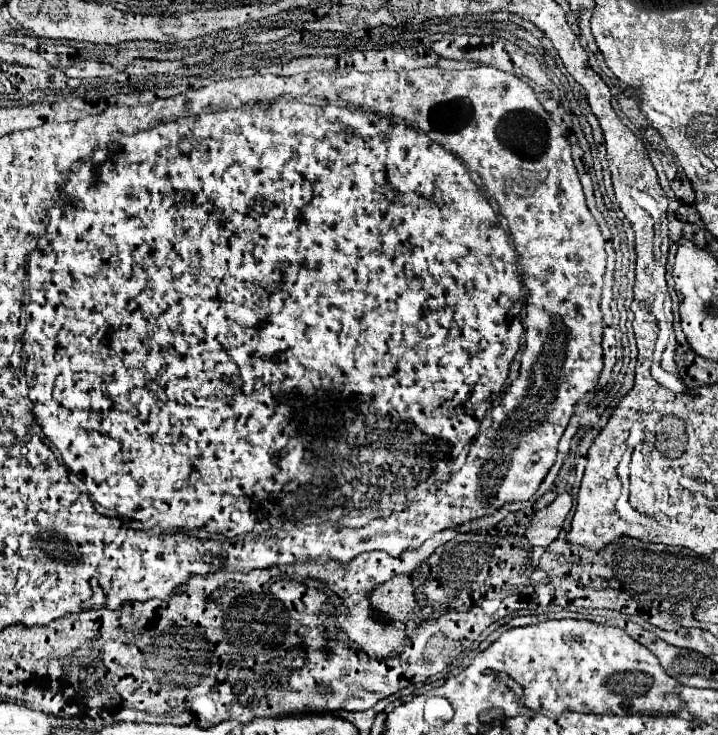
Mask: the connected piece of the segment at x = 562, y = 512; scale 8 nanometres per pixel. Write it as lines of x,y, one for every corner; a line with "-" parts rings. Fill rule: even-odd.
560,494
550,506
546,506
546,510
536,512
524,532
528,542
532,546
542,546
542,548
554,542
558,532
562,530
562,522
570,512
570,508
572,508
570,494

